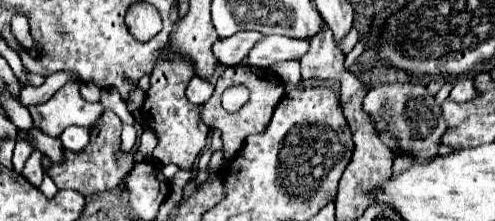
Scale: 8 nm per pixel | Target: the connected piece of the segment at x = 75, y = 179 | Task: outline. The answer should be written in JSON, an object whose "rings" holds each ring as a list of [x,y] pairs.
{"rings":[[[105,109],[101,119],[91,127],[91,143],[85,147],[85,151],[77,155],[67,151],[65,163],[53,165],[49,169],[47,175],[53,179],[57,189],[73,189],[85,197],[115,189],[133,167],[133,155],[121,151],[121,125],[123,125],[121,119],[111,109]]]}

